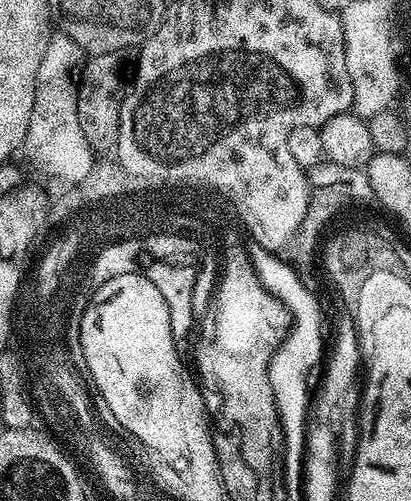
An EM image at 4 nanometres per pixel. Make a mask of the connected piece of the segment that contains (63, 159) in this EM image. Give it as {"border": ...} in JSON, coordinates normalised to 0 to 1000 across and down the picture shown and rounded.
{"border":[[[141,64],[124,74],[90,146],[78,240],[68,248],[58,285],[61,313],[78,329],[97,329],[107,339],[122,339],[114,355],[141,355],[163,367],[195,365],[226,343],[234,329],[234,301],[219,293],[214,279],[204,279],[192,218],[185,216],[190,164],[207,118],[202,98],[163,68]]]}

